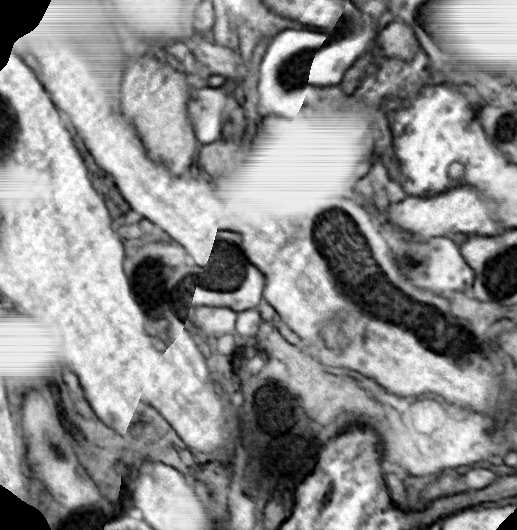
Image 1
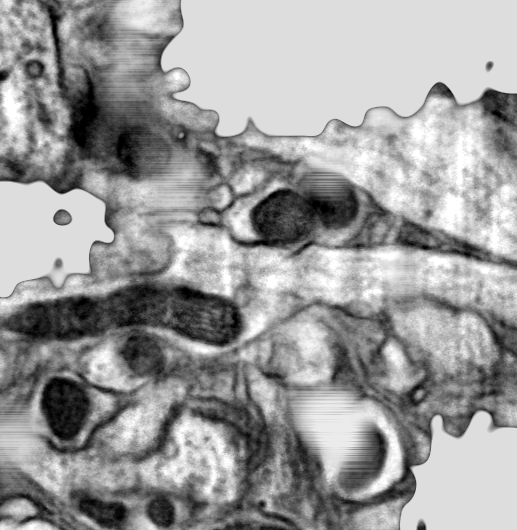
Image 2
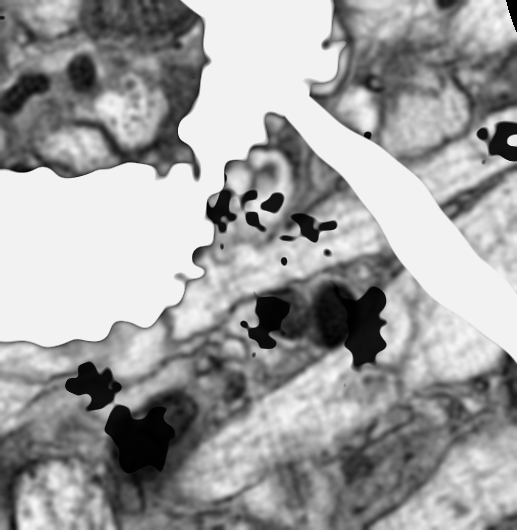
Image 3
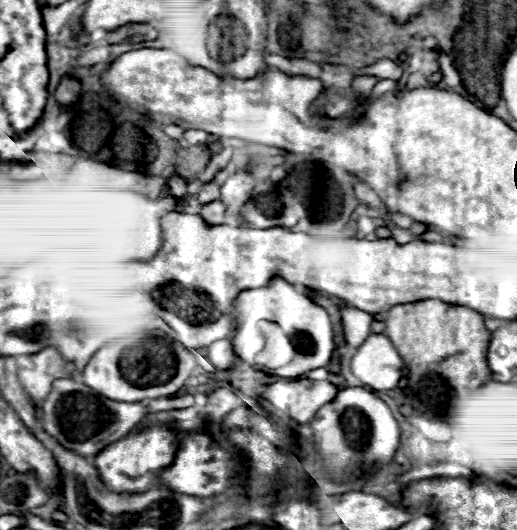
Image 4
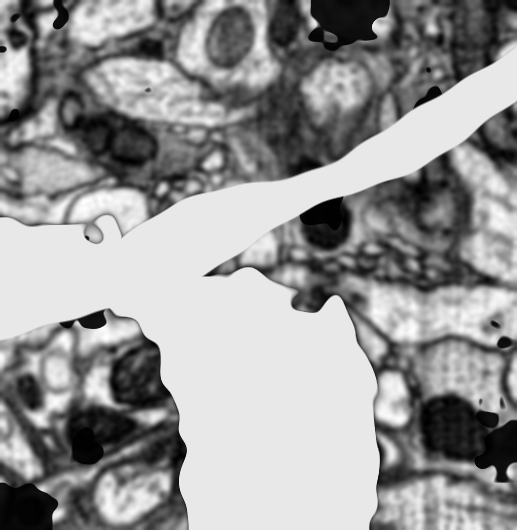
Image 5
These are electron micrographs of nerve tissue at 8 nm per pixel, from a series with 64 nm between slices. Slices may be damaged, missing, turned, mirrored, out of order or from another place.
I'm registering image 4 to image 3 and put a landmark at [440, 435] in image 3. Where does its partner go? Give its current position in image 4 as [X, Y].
[378, 39]

